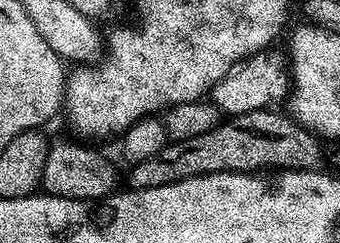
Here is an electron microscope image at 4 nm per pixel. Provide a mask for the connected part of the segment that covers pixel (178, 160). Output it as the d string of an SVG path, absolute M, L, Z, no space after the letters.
M276 109L256 110L226 117L211 132L194 136L192 140L166 141L155 156L128 167L130 190L159 188L179 180L197 178L201 174L231 174L234 172L261 172L264 166L274 171L316 170L322 164L318 135L305 129L288 113L276 114Z

